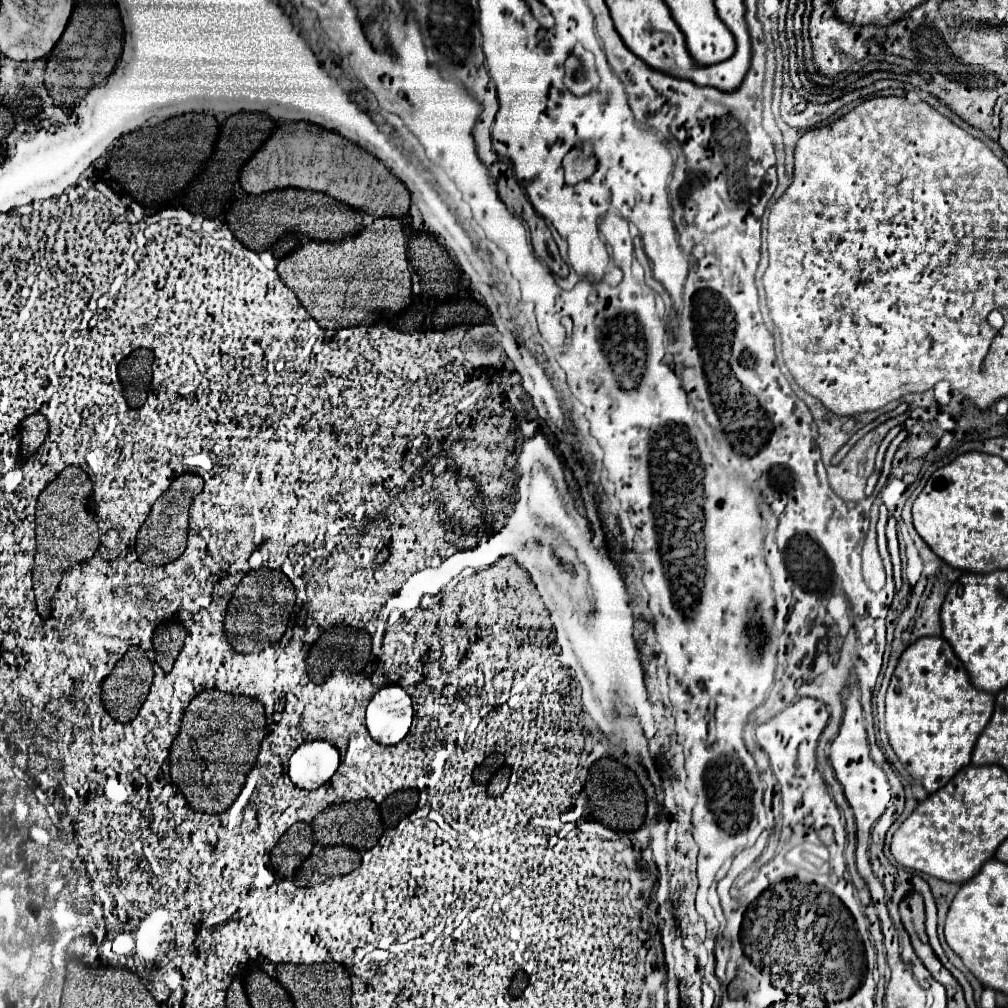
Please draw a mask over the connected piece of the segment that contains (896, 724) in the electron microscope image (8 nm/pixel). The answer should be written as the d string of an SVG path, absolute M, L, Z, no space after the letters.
M928 636L918 638L912 642L900 656L898 666L894 670L892 682L886 692L886 734L890 738L890 744L904 764L904 768L910 772L910 776L932 794L940 790L960 768L970 764L972 748L988 724L990 716L994 712L994 694L980 692L978 688L972 688L972 682L968 680L968 672L964 664L960 664L960 658L952 652L952 646L940 638L940 636Z

